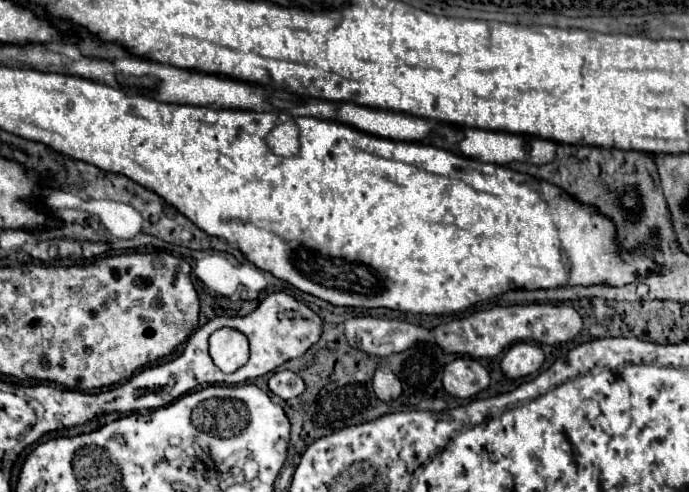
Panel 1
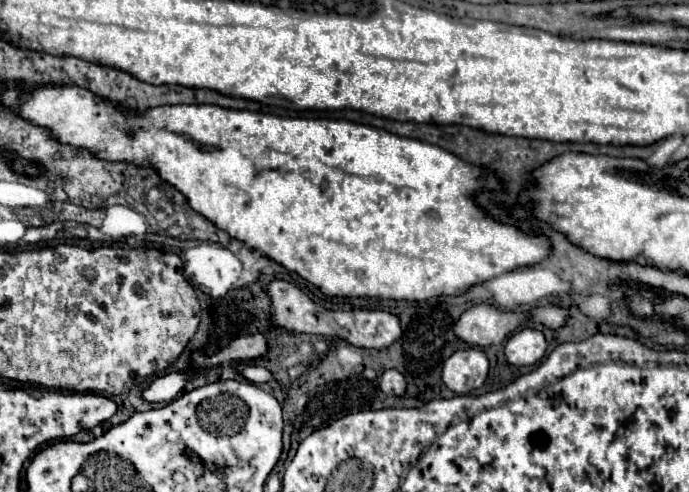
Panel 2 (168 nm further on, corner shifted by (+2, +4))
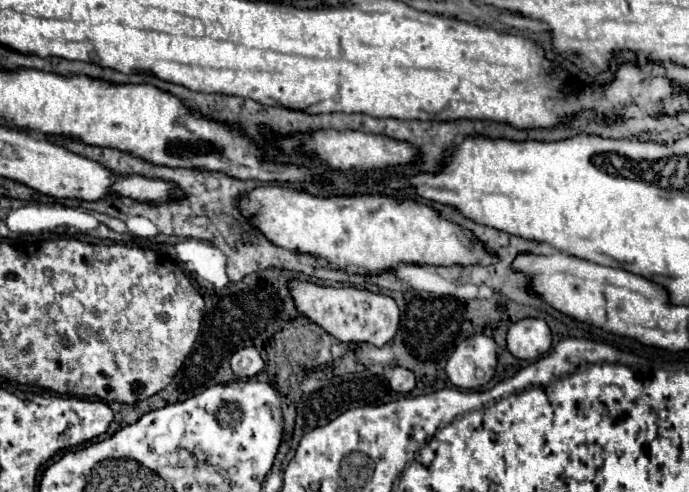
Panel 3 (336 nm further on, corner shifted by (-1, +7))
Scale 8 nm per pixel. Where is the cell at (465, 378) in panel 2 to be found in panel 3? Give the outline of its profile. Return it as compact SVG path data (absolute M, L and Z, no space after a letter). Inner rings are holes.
M478 334L460 342L446 364L450 382L462 390L488 384L496 370L496 344L492 338Z

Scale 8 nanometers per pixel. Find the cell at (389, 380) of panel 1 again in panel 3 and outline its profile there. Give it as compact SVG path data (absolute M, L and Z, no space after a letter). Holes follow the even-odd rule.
M400 366L390 370L390 380L388 382L390 382L390 388L394 392L400 392L400 394L406 394L416 386L414 374L410 370L406 370L406 368L400 368Z

